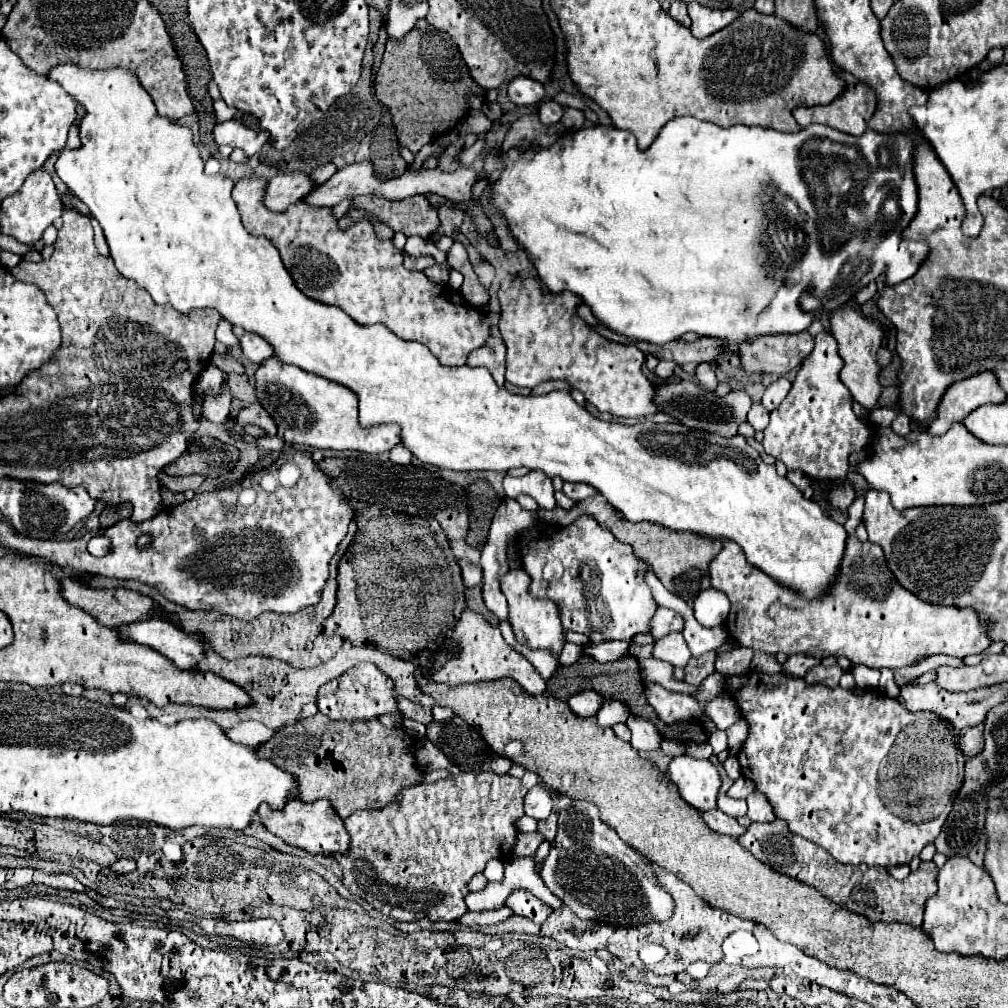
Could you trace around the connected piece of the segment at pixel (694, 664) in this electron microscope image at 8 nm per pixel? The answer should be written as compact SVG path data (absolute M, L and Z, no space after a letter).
M706 652L702 656L692 656L684 668L684 682L698 686L706 676L714 672L716 652Z

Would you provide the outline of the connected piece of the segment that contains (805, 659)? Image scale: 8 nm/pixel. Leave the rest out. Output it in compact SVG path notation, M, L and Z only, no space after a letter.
M792 654L788 656L788 662L782 666L782 672L794 678L804 678L806 672L818 664L820 664L820 658L806 656L806 654Z

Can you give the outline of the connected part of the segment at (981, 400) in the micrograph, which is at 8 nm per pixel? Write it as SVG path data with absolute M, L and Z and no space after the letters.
M992 372L958 380L946 388L946 394L938 404L936 418L928 430L934 436L942 436L952 422L962 422L972 410L990 402L1006 402L1006 392L998 386L998 380Z

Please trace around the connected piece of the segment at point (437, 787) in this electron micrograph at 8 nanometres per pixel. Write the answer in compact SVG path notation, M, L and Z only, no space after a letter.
M460 772L458 776L454 778L446 778L446 780L436 780L436 782L430 782L430 784L416 784L412 788L406 788L406 792L402 792L400 796L400 804L390 804L382 810L362 810L354 812L350 818L346 818L346 830L352 838L352 846L346 854L340 854L340 856L334 856L340 866L342 866L342 872L344 872L344 886L358 898L366 900L368 904L372 904L376 910L380 910L382 914L386 916L392 916L396 920L404 920L404 922L410 922L410 920L422 920L422 918L428 918L432 922L438 922L438 920L458 920L462 914L468 912L468 906L464 902L464 898L470 894L470 888L468 888L468 882L474 874L482 872L486 862L492 860L492 858L500 858L500 860L506 860L514 848L514 840L518 838L518 826L516 826L516 820L520 816L524 816L524 796L526 796L526 788L522 786L522 782L510 774L504 774L504 776L498 776L494 772Z

